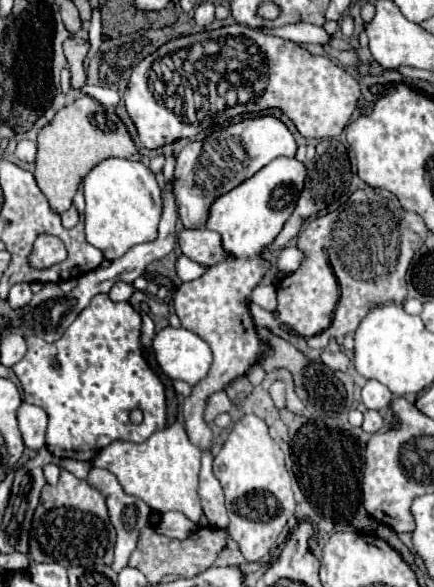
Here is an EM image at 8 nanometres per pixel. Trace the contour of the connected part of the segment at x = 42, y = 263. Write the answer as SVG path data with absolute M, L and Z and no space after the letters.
M42 234L34 242L29 262L36 269L45 269L61 262L65 256L67 256L67 252L59 238Z

